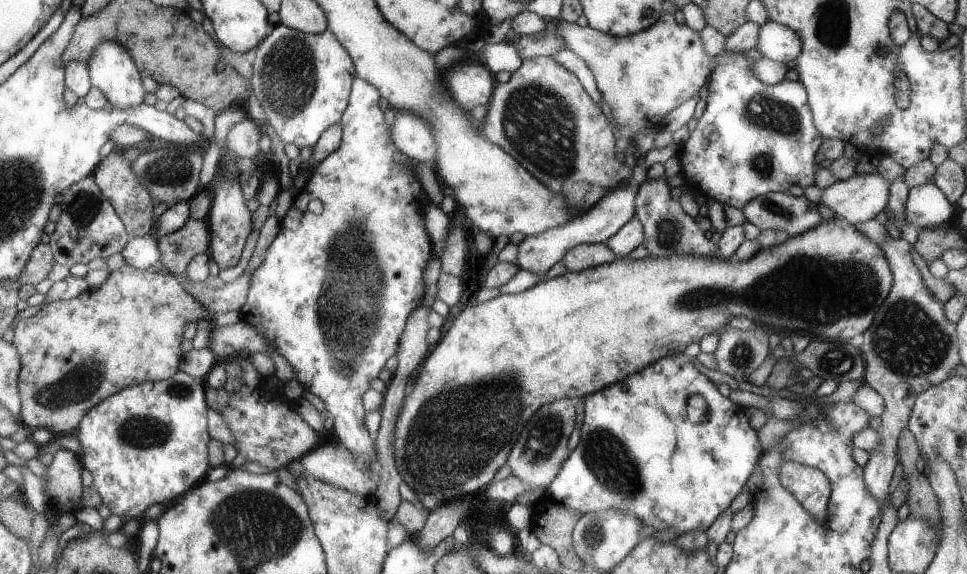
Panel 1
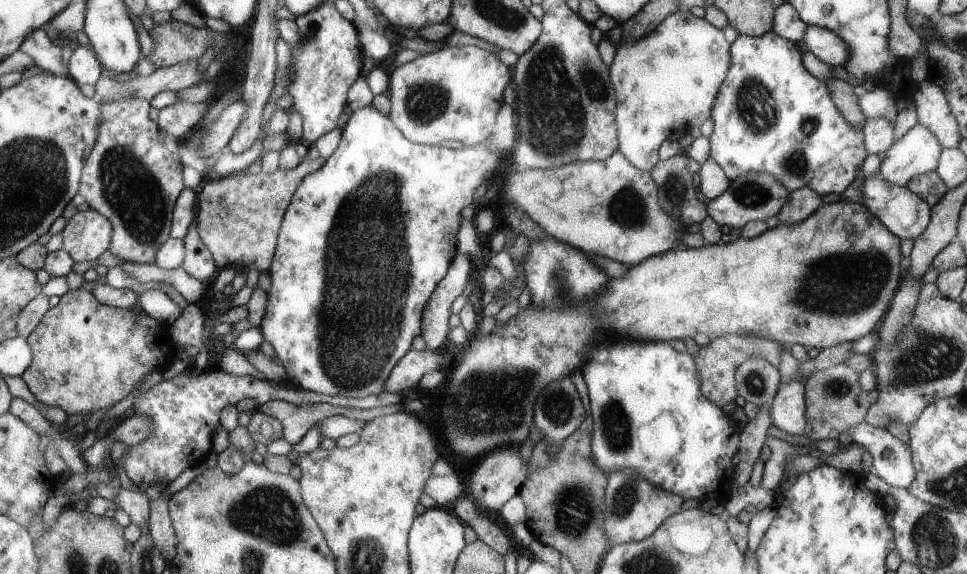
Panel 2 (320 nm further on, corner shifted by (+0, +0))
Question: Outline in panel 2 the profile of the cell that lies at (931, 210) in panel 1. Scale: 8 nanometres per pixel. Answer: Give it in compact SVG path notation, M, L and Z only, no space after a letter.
M880 172L864 178L860 185L863 205L899 239L918 238L931 219L931 206L908 188L885 181Z

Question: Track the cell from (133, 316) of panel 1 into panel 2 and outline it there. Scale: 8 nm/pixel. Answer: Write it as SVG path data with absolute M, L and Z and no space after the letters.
M82 288L70 290L67 293L65 293L61 297L60 302L58 302L57 306L54 306L54 308L49 308L49 311L43 316L43 319L40 321L40 324L38 324L38 326L27 336L26 340L28 341L28 344L30 345L30 348L32 349L33 359L32 359L31 365L21 374L22 380L26 382L28 388L30 389L30 392L34 394L35 398L38 400L38 402L41 405L45 405L46 407L47 406L59 406L68 415L83 414L84 416L86 415L90 416L93 412L96 412L96 410L100 410L102 408L111 408L117 402L120 402L124 397L128 396L128 392L130 392L130 390L134 390L134 388L136 388L136 386L140 384L140 380L142 380L142 378L146 378L146 376L148 376L148 374L150 374L151 372L159 372L159 373L164 372L164 370L166 369L166 366L168 366L170 362L173 362L176 356L176 354L172 352L172 350L174 350L174 341L171 338L170 325L168 323L161 323L161 322L158 322L158 320L156 320L155 318L149 317L141 309L141 307L138 306L138 304L132 310L121 309L118 307L111 307L111 306L102 304L101 302L98 302L98 300L96 300L96 297L92 294L92 292L86 291L85 289L82 289Z

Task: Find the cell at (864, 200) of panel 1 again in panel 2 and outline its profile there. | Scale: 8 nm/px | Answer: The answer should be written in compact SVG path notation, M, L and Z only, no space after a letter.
M918 122L886 151L879 172L885 181L904 187L911 178L934 172L943 150L936 135Z

